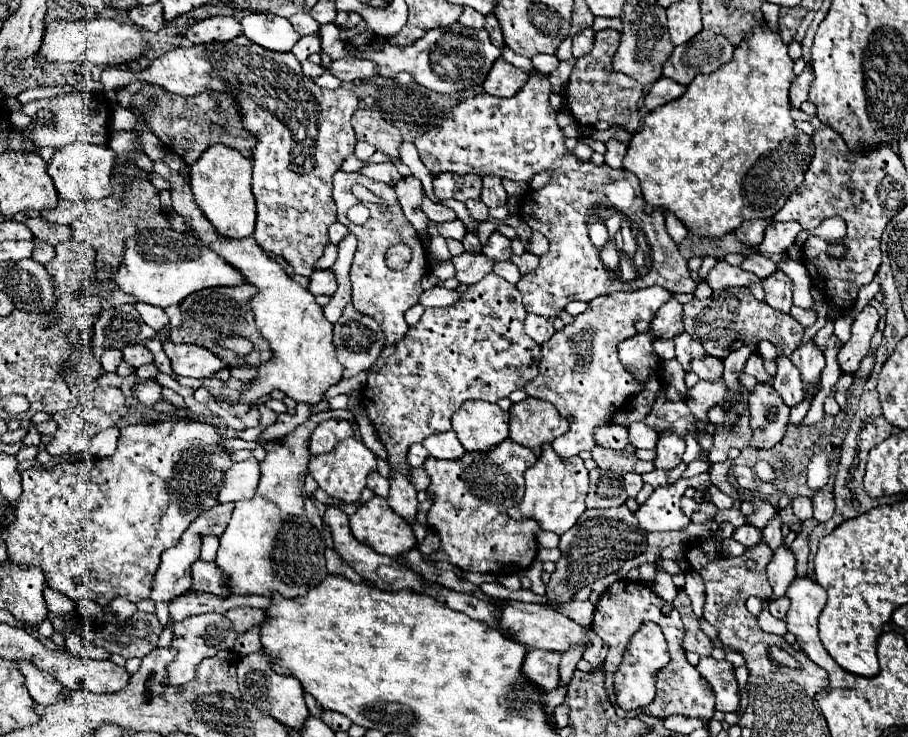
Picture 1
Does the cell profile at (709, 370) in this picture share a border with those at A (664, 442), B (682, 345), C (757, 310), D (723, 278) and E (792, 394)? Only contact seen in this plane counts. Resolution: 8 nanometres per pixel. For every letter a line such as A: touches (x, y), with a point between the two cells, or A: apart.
A: apart
B: touches (693, 358)
C: touches (714, 356)
D: apart
E: apart

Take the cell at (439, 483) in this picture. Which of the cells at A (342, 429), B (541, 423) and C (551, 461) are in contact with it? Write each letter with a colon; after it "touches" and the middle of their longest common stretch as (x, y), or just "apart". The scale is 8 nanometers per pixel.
A: apart
B: touches (524, 446)
C: touches (521, 500)

